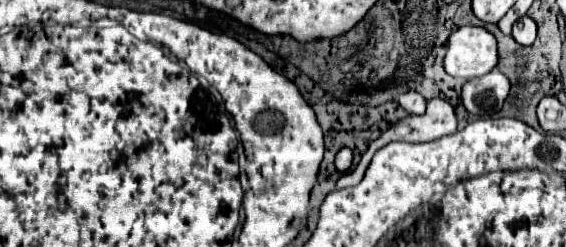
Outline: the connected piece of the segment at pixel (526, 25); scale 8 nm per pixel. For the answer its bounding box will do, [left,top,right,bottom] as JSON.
[513,17,537,45]

